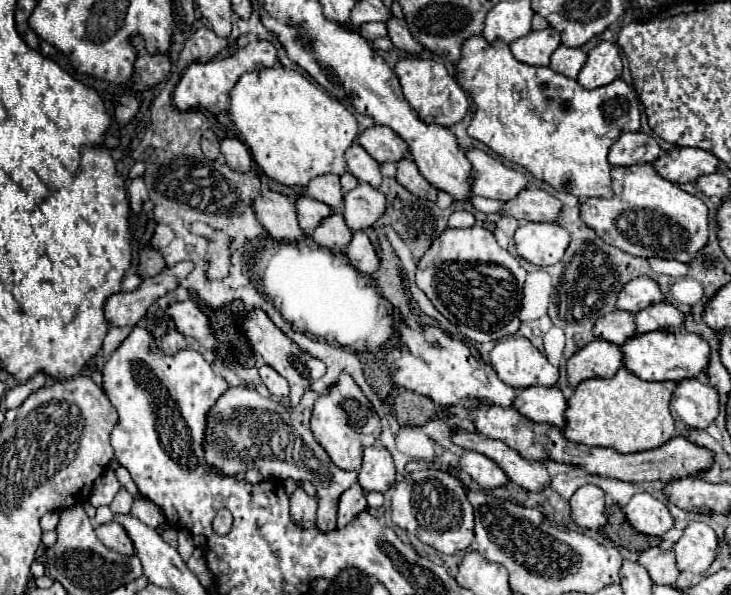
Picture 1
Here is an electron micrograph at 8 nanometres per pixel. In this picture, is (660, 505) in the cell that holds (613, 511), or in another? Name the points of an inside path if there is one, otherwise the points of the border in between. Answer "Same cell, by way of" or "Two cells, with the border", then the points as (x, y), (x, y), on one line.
Two cells, with the border (623, 508), (626, 518), (634, 530), (648, 536), (662, 537)

